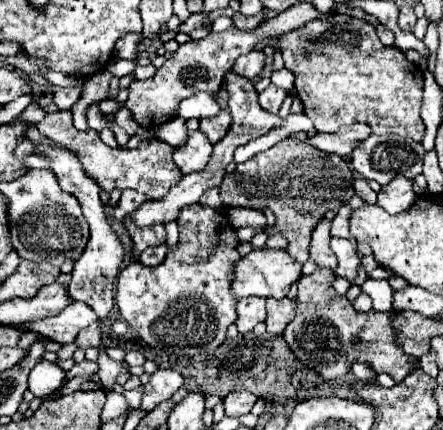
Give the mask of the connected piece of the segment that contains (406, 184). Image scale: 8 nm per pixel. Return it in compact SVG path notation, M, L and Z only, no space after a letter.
M397 176L387 186L381 186L375 204L389 214L399 214L411 208L415 200L417 200L417 194L413 192L413 182L403 180L403 176Z

